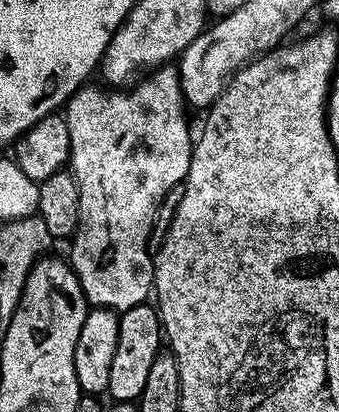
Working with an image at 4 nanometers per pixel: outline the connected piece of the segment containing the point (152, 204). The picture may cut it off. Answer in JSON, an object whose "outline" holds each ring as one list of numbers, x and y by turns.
{"outline":[[172,64,152,70,124,91,100,88,96,89,93,83,86,84,63,106,69,132,68,168,77,180,81,208,81,219,71,238,73,250,67,254,67,260,90,306,124,311,142,304,154,288,155,257,151,251,149,254,152,221,157,217,161,200,176,185,178,188,189,174,194,142,191,137,189,141,185,96,181,93,181,80]]}

